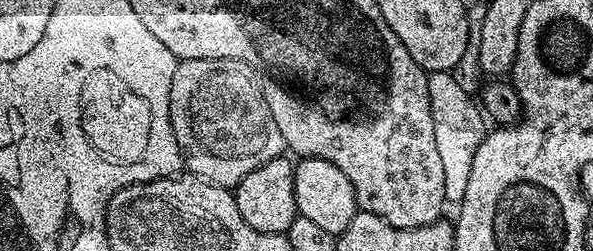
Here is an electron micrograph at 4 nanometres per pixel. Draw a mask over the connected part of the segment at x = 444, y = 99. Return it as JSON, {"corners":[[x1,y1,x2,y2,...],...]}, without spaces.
{"corners":[[434,71,429,74,431,117,434,120,435,144,441,156,444,197,447,202,459,203,464,199,466,184,469,181,470,166,473,165,474,153,486,134,485,114,479,104,454,78,449,71]]}

